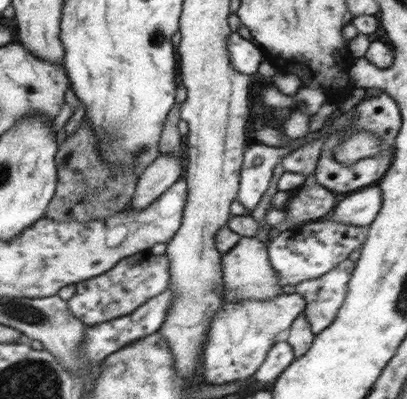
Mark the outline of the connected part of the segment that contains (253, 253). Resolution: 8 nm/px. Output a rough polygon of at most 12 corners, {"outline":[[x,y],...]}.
{"outline":[[266,242],[222,254],[224,300],[272,301],[282,285]]}

